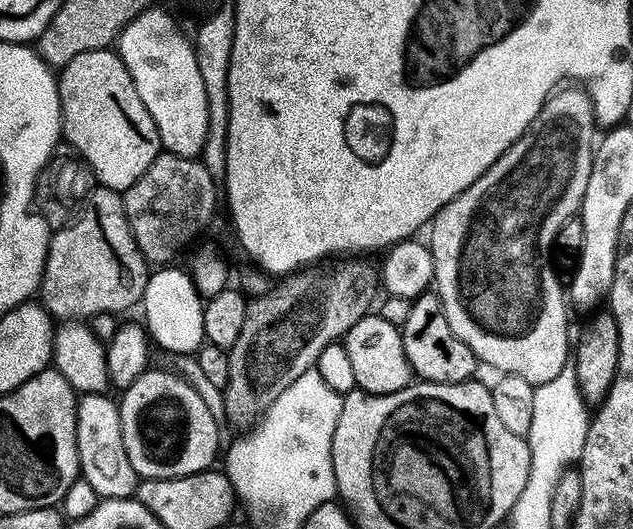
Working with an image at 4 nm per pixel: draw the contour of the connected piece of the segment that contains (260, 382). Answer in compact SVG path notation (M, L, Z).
M337 258L332 262L321 262L316 266L306 266L298 271L291 272L280 277L281 280L274 288L266 290L262 296L257 296L248 301L245 305L245 317L243 318L243 330L239 330L239 338L235 338L235 342L227 350L229 354L229 377L223 389L225 395L225 416L240 430L248 429L250 426L256 425L257 421L265 415L271 402L275 402L275 398L279 398L279 394L283 394L283 390L287 390L287 386L291 386L291 382L295 382L295 378L299 378L299 374L303 374L308 368L314 367L319 358L319 354L323 354L323 350L327 350L327 346L336 344L344 337L347 330L351 330L351 326L355 326L355 322L366 311L365 304L361 299L368 294L374 287L379 284L379 268L376 263L372 264L369 258Z

